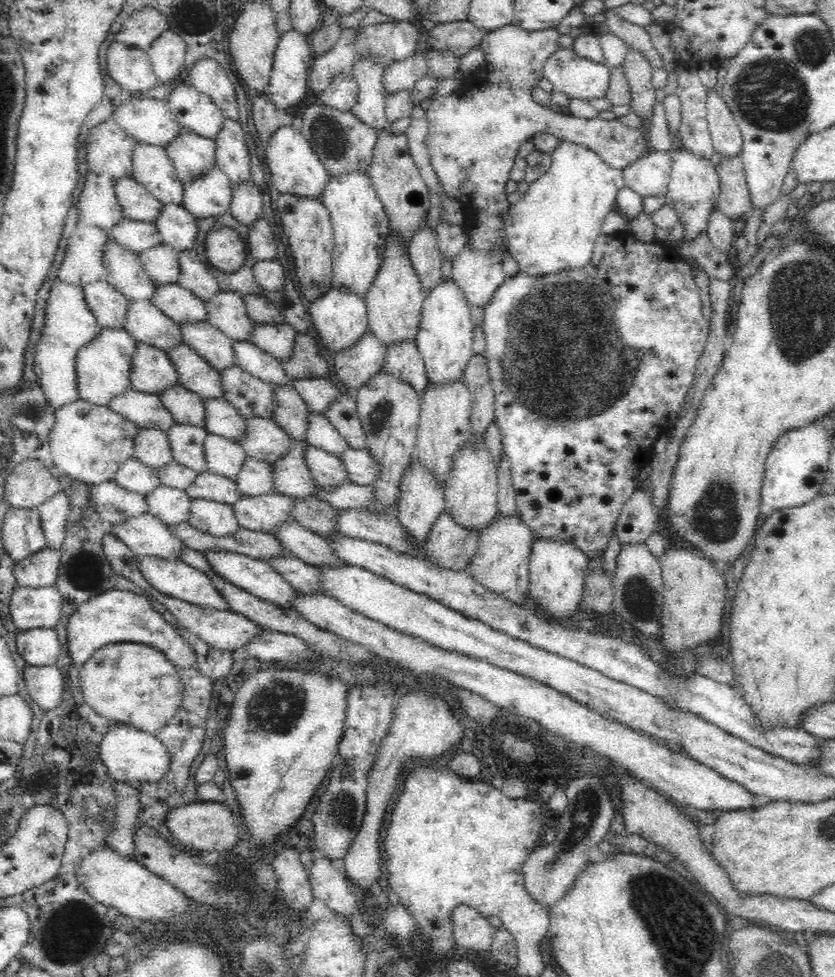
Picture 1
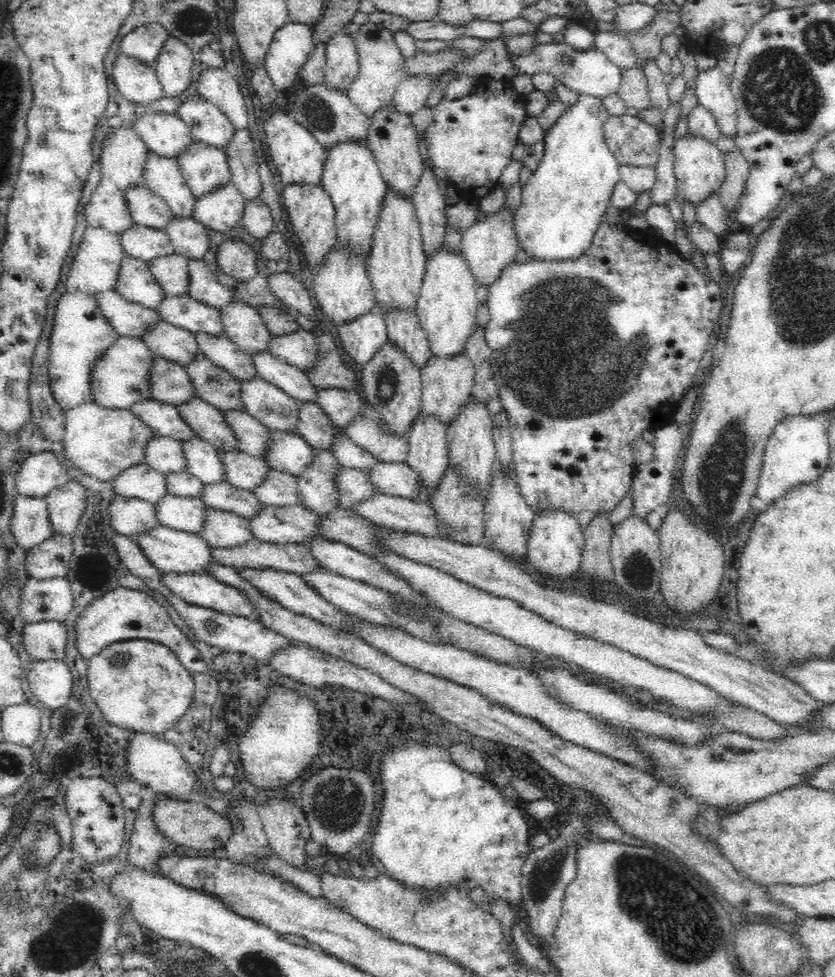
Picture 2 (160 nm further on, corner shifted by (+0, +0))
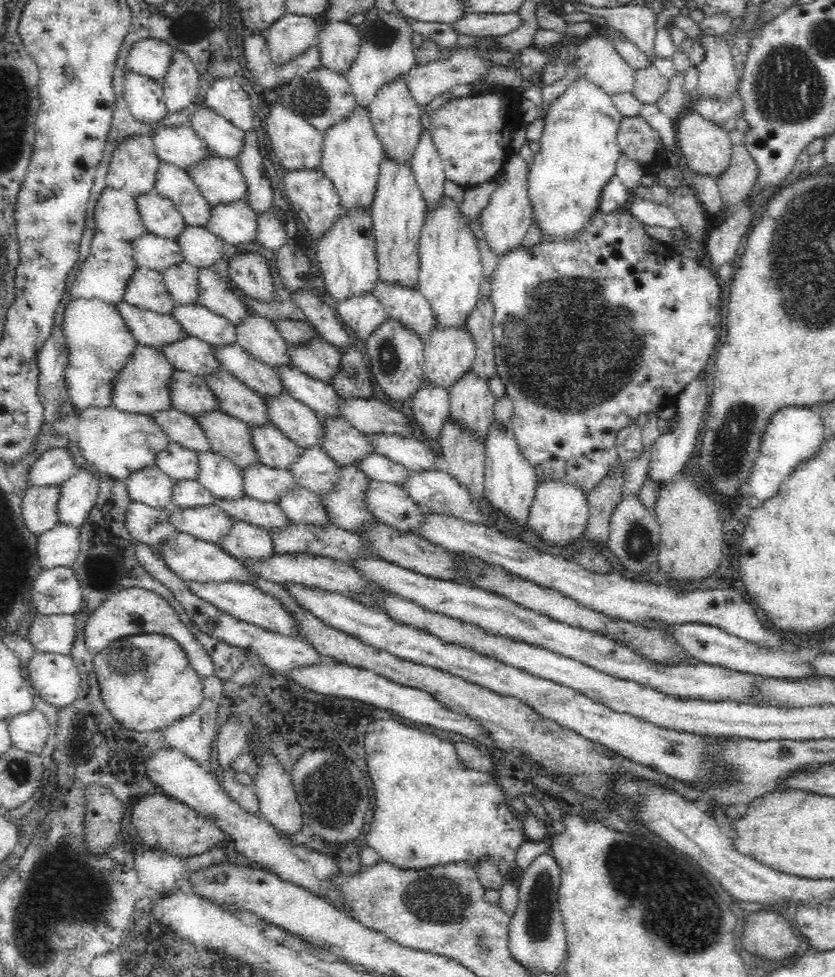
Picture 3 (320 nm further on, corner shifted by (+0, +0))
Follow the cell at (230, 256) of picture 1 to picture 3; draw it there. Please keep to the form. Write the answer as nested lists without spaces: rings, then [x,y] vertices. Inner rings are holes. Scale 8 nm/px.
[[[236,252],[228,258],[228,274],[236,286],[259,301],[271,299],[271,272],[266,258],[256,252]]]

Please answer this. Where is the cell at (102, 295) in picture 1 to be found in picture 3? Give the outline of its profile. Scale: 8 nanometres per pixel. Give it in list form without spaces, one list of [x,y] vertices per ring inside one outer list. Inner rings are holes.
[[[124,299],[116,301],[115,310],[123,320],[123,326],[136,343],[159,348],[166,343],[178,340],[185,332],[171,318],[171,314],[162,314],[150,309],[138,308]]]

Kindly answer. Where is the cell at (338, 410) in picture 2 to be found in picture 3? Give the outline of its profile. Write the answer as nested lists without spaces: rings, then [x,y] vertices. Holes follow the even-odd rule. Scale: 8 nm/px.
[[[338,397],[337,411],[340,417],[364,434],[414,434],[412,422],[400,410],[375,397]]]

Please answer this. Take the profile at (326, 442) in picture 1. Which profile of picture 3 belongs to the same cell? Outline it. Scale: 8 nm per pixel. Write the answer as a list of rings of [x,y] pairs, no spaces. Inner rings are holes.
[[[374,451],[363,454],[353,464],[370,479],[392,484],[396,483],[397,485],[410,472],[410,470],[404,468],[401,464],[392,462],[386,456],[376,454]]]

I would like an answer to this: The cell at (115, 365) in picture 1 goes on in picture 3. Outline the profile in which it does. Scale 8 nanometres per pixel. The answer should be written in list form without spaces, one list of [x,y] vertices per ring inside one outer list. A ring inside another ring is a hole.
[[[136,343],[129,357],[121,364],[117,373],[111,378],[110,404],[122,412],[149,414],[171,407],[167,398],[167,385],[174,366],[166,357],[152,346]]]

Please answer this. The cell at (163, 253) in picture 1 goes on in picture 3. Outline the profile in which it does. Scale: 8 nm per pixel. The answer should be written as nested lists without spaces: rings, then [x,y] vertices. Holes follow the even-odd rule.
[[[182,259],[159,272],[174,303],[194,304],[196,302],[198,296],[198,269],[197,266],[191,265],[188,261]]]

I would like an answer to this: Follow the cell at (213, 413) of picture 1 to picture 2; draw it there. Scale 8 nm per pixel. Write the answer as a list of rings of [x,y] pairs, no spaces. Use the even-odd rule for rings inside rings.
[[[222,409],[221,413],[223,422],[234,435],[237,448],[246,454],[261,458],[268,428],[244,410]]]

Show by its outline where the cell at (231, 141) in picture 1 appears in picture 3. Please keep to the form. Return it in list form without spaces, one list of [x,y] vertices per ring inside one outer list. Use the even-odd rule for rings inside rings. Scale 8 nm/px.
[[[256,132],[244,133],[244,146],[235,158],[242,179],[246,183],[246,199],[255,213],[273,208],[273,193],[270,180],[265,178],[265,166],[258,150]]]

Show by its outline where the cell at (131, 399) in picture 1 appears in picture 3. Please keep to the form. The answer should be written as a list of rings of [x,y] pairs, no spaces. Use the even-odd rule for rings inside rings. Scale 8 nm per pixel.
[[[175,408],[158,409],[151,419],[166,433],[168,440],[193,451],[210,449],[210,443],[199,424],[189,415]]]

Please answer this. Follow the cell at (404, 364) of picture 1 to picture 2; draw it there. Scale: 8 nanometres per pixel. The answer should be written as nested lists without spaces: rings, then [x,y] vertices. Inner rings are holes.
[[[416,311],[388,312],[383,318],[391,346],[401,352],[417,370],[422,371],[422,368],[425,368],[426,364],[430,362],[431,350],[426,335],[419,327]]]

